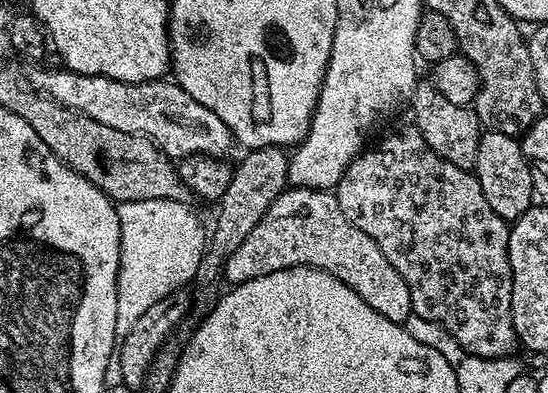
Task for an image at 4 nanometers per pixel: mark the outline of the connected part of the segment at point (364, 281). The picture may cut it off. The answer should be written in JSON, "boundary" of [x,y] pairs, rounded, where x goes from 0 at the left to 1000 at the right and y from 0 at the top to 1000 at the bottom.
{"boundary":[[[522,476],[509,504],[495,514],[487,545],[473,555],[473,575],[465,575],[465,585],[458,585],[458,595],[451,595],[451,608],[436,623],[436,636],[414,656],[409,710],[420,725],[442,723],[487,697],[502,697],[502,687],[524,687],[538,677],[580,682],[619,707],[619,718],[641,728],[641,738],[648,738],[648,748],[655,748],[655,758],[662,758],[677,789],[692,789],[692,799],[714,819],[735,830],[754,802],[750,738],[743,738],[743,718],[735,718],[735,707],[728,707],[728,687],[706,667],[706,646],[699,646],[699,636],[692,636],[692,626],[684,626],[684,616],[670,606],[655,575],[633,565],[633,545],[619,534],[619,514],[606,486],[577,489],[571,478]]]}

